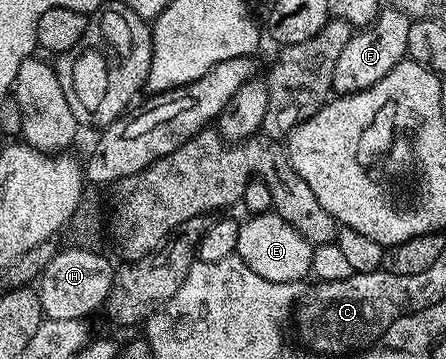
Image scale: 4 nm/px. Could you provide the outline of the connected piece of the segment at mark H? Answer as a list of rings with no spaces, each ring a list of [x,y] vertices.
[[[85,249],[59,250],[55,258],[41,274],[40,285],[37,288],[38,299],[42,302],[42,314],[47,319],[56,321],[72,321],[73,319],[86,319],[94,310],[101,308],[110,296],[110,287],[114,283],[115,264],[105,259],[105,254]]]

